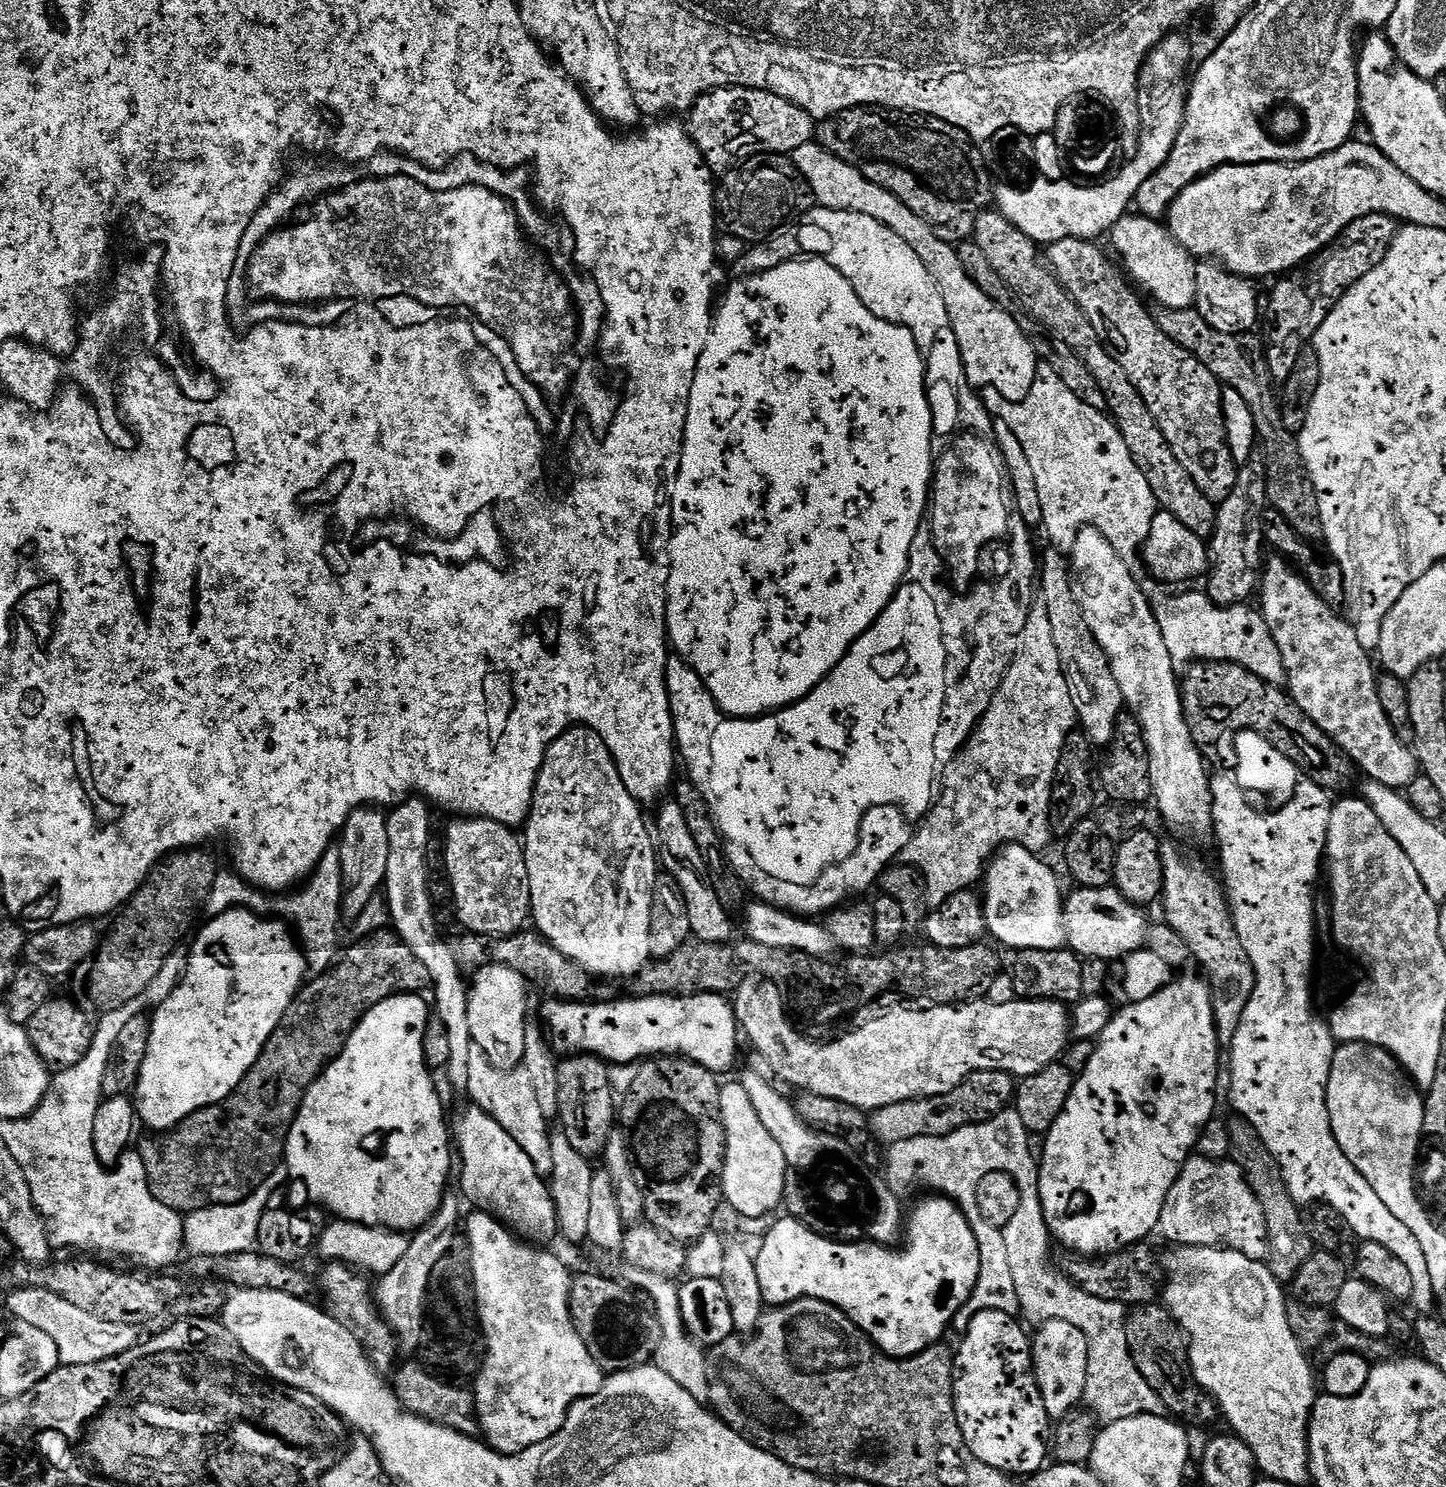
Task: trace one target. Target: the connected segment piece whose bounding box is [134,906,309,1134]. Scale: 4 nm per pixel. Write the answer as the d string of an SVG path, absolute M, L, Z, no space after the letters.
M233 906L226 912L213 915L212 921L201 930L197 931L191 937L192 949L186 952L186 963L180 978L180 983L176 985L175 990L155 1009L156 1016L151 1017L151 1028L149 1030L149 1045L146 1049L145 1061L141 1064L140 1076L137 1078L134 1089L134 1103L136 1105L136 1115L139 1123L144 1124L156 1134L164 1134L169 1130L181 1124L187 1116L192 1116L195 1112L202 1111L204 1108L215 1105L217 1102L224 1102L228 1095L239 1089L244 1077L258 1062L266 1042L274 1034L274 1030L282 1022L286 1010L296 1001L300 994L300 989L306 983L306 977L309 975L308 960L304 957L301 945L294 939L294 932L287 928L280 920L263 920L260 916L255 916L249 909L244 906Z

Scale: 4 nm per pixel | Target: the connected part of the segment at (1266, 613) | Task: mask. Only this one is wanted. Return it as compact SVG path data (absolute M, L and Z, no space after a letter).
M1272 554L1263 561L1259 573L1258 611L1264 617L1266 626L1278 644L1278 654L1282 654L1282 666L1286 673L1286 691L1297 706L1310 718L1310 722L1318 725L1336 745L1348 756L1357 769L1365 772L1368 780L1378 782L1387 788L1407 789L1410 782L1418 774L1416 753L1405 741L1396 736L1396 728L1390 726L1390 718L1386 718L1386 710L1382 710L1382 702L1378 702L1376 693L1377 669L1370 657L1369 649L1358 642L1358 634L1351 623L1343 615L1336 616L1337 609L1326 603L1308 585L1307 580L1285 557Z

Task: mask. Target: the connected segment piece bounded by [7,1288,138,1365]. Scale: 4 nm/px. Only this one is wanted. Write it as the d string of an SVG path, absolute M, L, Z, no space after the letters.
M13 1288L7 1293L8 1308L21 1324L29 1324L49 1338L54 1338L54 1346L58 1346L61 1365L93 1364L106 1358L114 1358L126 1350L137 1347L137 1325L122 1322L102 1322L102 1318L94 1318L94 1314L86 1314L86 1310L78 1310L78 1306L70 1306L58 1294L45 1288Z

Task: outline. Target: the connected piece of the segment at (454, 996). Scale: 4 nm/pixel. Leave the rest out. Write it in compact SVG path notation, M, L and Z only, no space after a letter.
M409 798L401 800L387 813L390 863L386 865L382 892L386 897L391 927L397 936L403 938L406 946L414 950L414 958L418 958L418 962L426 966L431 987L436 987L434 1012L442 1026L446 1026L446 1038L450 1042L450 1062L446 1075L454 1087L464 1090L470 1082L470 1050L474 1046L468 1017L470 988L466 983L466 976L464 980L465 973L455 951L440 937L440 932L436 929L436 916L432 913L434 901L428 882L428 839L432 836L432 816L428 813L428 808L430 809L429 801Z

